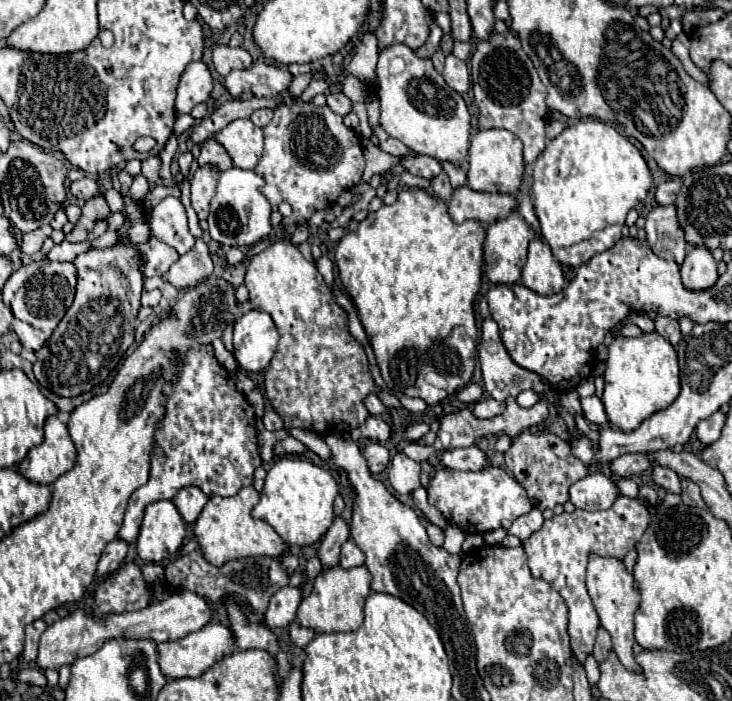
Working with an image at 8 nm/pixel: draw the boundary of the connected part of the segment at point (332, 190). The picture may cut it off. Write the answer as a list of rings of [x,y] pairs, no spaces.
[[[297,102],[293,106],[279,106],[275,110],[273,120],[263,128],[263,136],[265,136],[265,148],[263,148],[263,156],[259,164],[255,166],[255,174],[265,180],[265,186],[261,188],[261,192],[271,202],[273,210],[277,210],[281,202],[291,204],[293,208],[291,216],[281,220],[281,226],[287,234],[291,234],[299,224],[307,224],[315,210],[333,206],[337,196],[343,190],[351,190],[361,180],[361,174],[365,168],[361,142],[357,134],[343,124],[343,118],[335,114],[329,106],[315,106],[313,102]]]

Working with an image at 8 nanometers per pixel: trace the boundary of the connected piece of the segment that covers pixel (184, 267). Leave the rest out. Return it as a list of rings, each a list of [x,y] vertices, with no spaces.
[[[197,238],[197,244],[193,250],[183,254],[163,276],[169,284],[173,284],[177,290],[187,290],[197,286],[201,280],[209,278],[213,272],[213,262],[207,250],[207,244]]]

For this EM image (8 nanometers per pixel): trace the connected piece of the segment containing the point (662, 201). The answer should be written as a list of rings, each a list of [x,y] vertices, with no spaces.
[[[667,180],[667,182],[659,184],[659,186],[657,186],[657,192],[655,192],[657,204],[659,204],[659,206],[669,206],[669,204],[673,204],[679,190],[681,190],[681,180]]]

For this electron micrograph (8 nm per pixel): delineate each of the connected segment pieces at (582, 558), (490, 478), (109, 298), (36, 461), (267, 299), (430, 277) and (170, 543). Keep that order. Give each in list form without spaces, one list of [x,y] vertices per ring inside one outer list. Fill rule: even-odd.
[[[617,498],[617,502],[599,512],[587,512],[587,510],[575,510],[571,514],[563,512],[559,516],[553,516],[551,520],[545,520],[543,528],[535,532],[531,538],[523,540],[525,554],[529,558],[529,568],[535,578],[547,580],[565,600],[569,608],[569,636],[571,636],[571,648],[577,650],[577,658],[581,662],[585,656],[593,650],[599,616],[593,608],[593,602],[585,588],[585,566],[587,566],[587,554],[605,554],[623,558],[643,536],[647,530],[651,518],[651,510],[643,506],[637,500],[631,498]]]
[[[485,468],[479,472],[461,470],[437,470],[427,488],[429,504],[435,506],[449,524],[457,526],[465,534],[485,534],[495,528],[511,528],[511,524],[531,512],[533,504],[527,498],[523,486],[501,468]]]
[[[113,246],[113,248],[105,248],[105,250],[89,250],[89,252],[85,252],[85,254],[79,254],[79,256],[77,256],[77,258],[73,260],[73,264],[75,264],[75,268],[77,268],[77,292],[75,292],[75,300],[73,300],[73,306],[71,306],[71,308],[67,310],[67,314],[65,314],[65,316],[63,316],[63,320],[59,322],[59,326],[57,326],[57,328],[55,328],[55,332],[53,332],[53,336],[51,336],[51,338],[49,338],[49,340],[47,340],[47,342],[43,344],[43,348],[39,348],[39,350],[35,352],[35,354],[37,354],[37,360],[35,360],[35,364],[33,364],[33,374],[35,374],[37,382],[39,382],[39,384],[41,384],[43,388],[47,388],[47,384],[49,384],[49,388],[51,388],[51,390],[53,390],[53,392],[55,392],[57,396],[63,396],[63,398],[77,398],[77,396],[81,396],[81,394],[87,394],[87,392],[91,392],[91,390],[93,390],[93,386],[97,386],[97,384],[101,384],[101,382],[105,382],[105,380],[107,380],[109,372],[111,372],[111,370],[113,370],[113,368],[117,366],[119,358],[121,358],[121,356],[123,356],[123,354],[127,352],[127,348],[129,348],[129,346],[131,346],[131,344],[135,342],[135,338],[133,338],[133,332],[135,332],[135,330],[133,330],[133,320],[137,318],[137,312],[139,312],[139,308],[141,308],[141,302],[139,302],[139,298],[141,298],[141,292],[143,292],[143,278],[141,278],[141,274],[137,274],[137,270],[133,270],[133,254],[129,254],[129,250],[125,250],[125,246]],[[73,354],[81,354],[79,362],[77,362],[77,360],[73,362]],[[89,354],[93,354],[93,356],[101,354],[99,362],[95,362],[95,364],[93,364],[93,362],[89,362],[89,360],[93,360],[93,358],[89,358]]]
[[[49,416],[45,422],[45,440],[29,450],[27,458],[19,464],[19,472],[29,482],[49,486],[75,466],[75,456],[77,452],[67,426],[57,416]]]
[[[281,238],[251,258],[245,274],[245,286],[249,290],[249,302],[253,304],[253,308],[269,312],[279,330],[277,352],[269,368],[265,370],[263,384],[265,396],[281,414],[285,428],[297,426],[327,436],[335,432],[335,422],[345,422],[353,428],[361,426],[369,416],[367,408],[363,406],[363,398],[375,392],[375,382],[369,374],[363,346],[349,334],[347,312],[333,300],[333,294],[323,282],[323,276],[317,272],[317,268],[303,258],[299,248],[293,246],[291,240]]]
[[[401,190],[399,198],[387,206],[383,204],[377,212],[369,212],[369,216],[365,220],[359,222],[359,228],[355,232],[349,232],[347,236],[343,236],[335,248],[335,264],[339,268],[339,278],[347,290],[347,294],[351,296],[353,306],[357,308],[359,320],[369,336],[369,342],[373,346],[377,364],[381,368],[381,376],[385,380],[385,386],[391,392],[399,392],[411,398],[421,398],[425,400],[429,406],[435,406],[439,402],[443,402],[447,396],[455,394],[457,390],[465,388],[471,382],[473,370],[475,370],[475,340],[478,339],[478,327],[475,326],[475,312],[473,312],[473,302],[475,296],[479,294],[481,288],[481,266],[483,266],[483,242],[485,242],[485,228],[475,222],[475,220],[467,220],[463,224],[455,224],[449,216],[447,206],[443,204],[443,200],[431,196],[425,190]]]
[[[159,500],[145,508],[137,537],[137,554],[145,562],[165,564],[177,558],[187,536],[185,522],[171,500]]]

